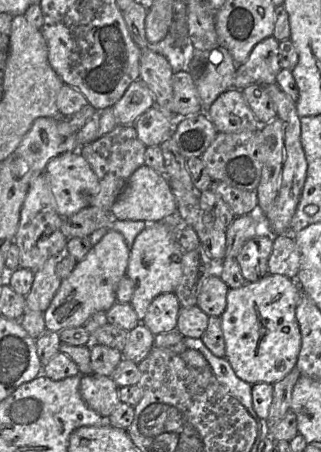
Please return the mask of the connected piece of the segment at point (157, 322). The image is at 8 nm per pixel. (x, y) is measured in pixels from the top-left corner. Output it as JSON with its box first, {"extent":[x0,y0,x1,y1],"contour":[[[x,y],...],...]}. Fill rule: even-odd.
{"extent":[142,292,180,335],"contour":[[[174,292],[160,294],[150,304],[142,324],[154,335],[172,332],[177,328],[180,309]]]}

